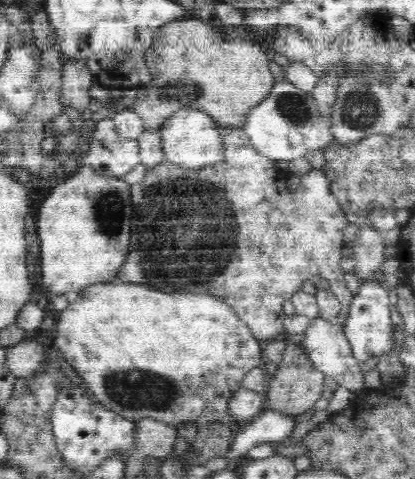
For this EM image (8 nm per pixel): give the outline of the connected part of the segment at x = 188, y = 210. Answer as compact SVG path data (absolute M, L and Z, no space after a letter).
M227 128L227 129L221 129L222 134L224 136L224 158L213 164L209 164L202 167L187 167L185 165L177 165L176 163L173 163L172 161L168 161L165 159L165 161L160 162L159 164L155 164L153 166L148 167L148 171L146 173L146 176L144 179L136 184L132 185L132 188L130 189L131 195L132 195L132 206L133 206L133 221L132 221L132 239L130 245L131 251L133 253L129 253L127 255L127 263L125 263L123 269L121 270L121 273L119 275L119 281L131 281L131 283L143 283L143 285L155 285L155 289L167 289L167 293L209 293L209 295L215 295L215 297L221 297L223 301L227 301L227 305L230 305L233 310L235 310L235 314L237 314L237 317L247 327L249 328L249 331L253 334L254 338L257 338L258 340L264 342L269 341L273 339L276 335L279 335L280 333L284 332L283 323L285 323L285 319L287 319L287 315L283 312L283 303L287 301L287 299L290 299L290 297L300 289L301 284L306 281L307 279L312 278L314 275L320 275L327 278L331 285L332 292L341 300L342 303L342 310L340 311L338 317L336 318L335 322L343 329L347 325L348 320L348 311L350 309L350 305L352 304L352 301L355 297L355 292L350 291L347 288L347 284L345 283L345 280L343 280L343 274L342 268L340 267L339 263L341 263L341 257L343 255L343 251L341 250L342 247L345 245L345 237L343 236L343 231L345 231L345 228L349 225L352 219L349 219L349 217L346 215L346 213L342 210L342 205L338 202L338 199L333 197L331 195L331 190L329 190L329 184L327 181L327 176L323 175L323 172L319 170L311 170L309 173L306 173L305 176L301 177L301 180L299 181L298 186L294 188L290 188L289 190L291 193L287 193L287 188L281 187L281 185L285 185L283 183L283 177L279 177L279 175L275 175L275 169L273 169L274 161L271 158L268 158L267 156L263 155L262 153L259 153L259 150L255 149L255 146L251 143L251 138L247 135L247 132L245 132L243 129L239 128Z

